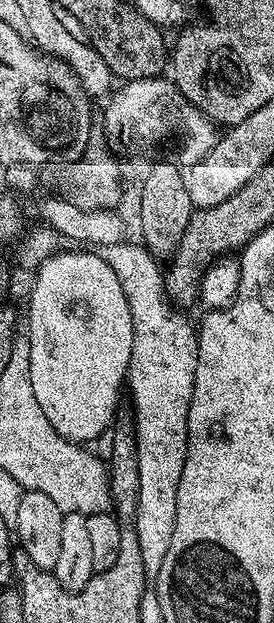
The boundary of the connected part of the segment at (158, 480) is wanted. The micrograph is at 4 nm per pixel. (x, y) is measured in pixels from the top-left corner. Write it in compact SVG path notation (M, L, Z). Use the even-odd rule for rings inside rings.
M129 242L100 248L99 254L111 269L115 269L115 277L119 277L123 297L127 297L131 309L133 344L127 395L133 398L131 410L133 424L137 426L137 533L145 577L153 581L159 573L159 565L163 565L163 556L167 553L167 545L171 545L171 533L175 529L179 477L183 477L183 461L187 457L187 413L195 385L198 328L189 324L185 316L188 314L170 303L158 260L140 242Z

